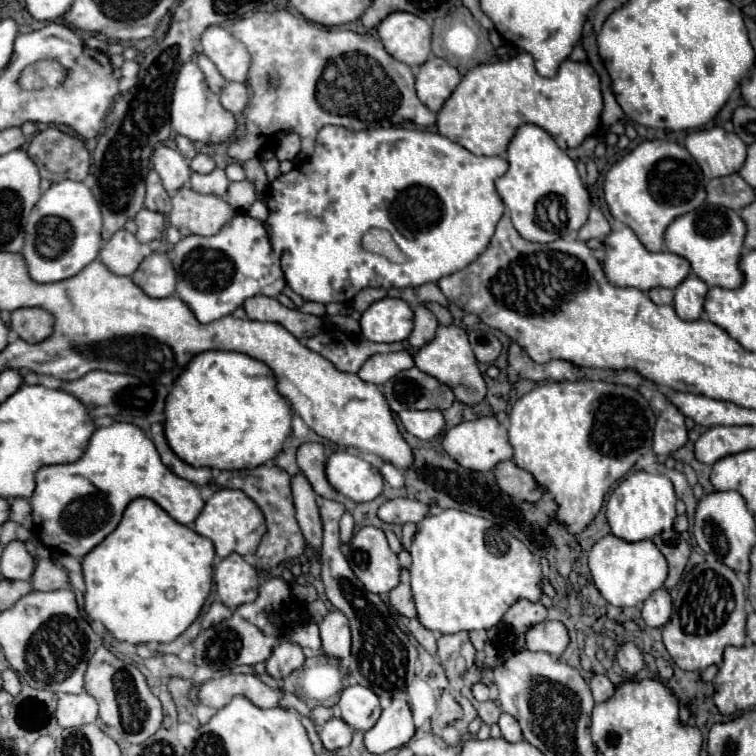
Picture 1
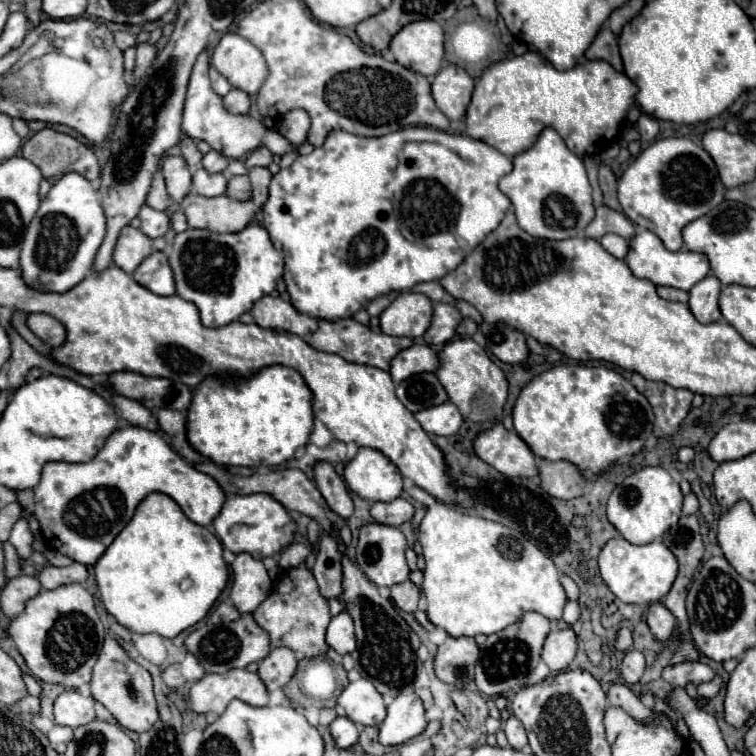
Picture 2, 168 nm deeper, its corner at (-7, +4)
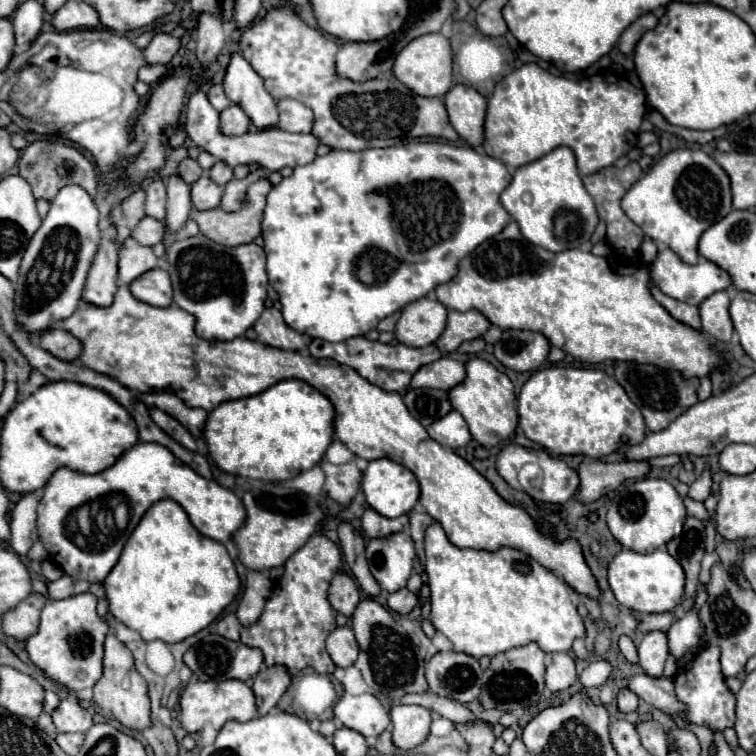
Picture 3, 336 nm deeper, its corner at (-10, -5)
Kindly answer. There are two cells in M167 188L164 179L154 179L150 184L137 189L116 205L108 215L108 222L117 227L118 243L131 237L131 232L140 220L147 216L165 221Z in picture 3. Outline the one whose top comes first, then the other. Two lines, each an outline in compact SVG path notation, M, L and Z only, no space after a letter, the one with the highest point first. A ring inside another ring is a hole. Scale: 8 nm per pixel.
M154 179L150 184L143 186L145 193L145 214L156 218L156 220L165 221L167 188L164 179Z
M139 188L116 205L108 215L108 222L114 223L117 227L118 243L131 237L132 230L146 217L144 201L144 189Z

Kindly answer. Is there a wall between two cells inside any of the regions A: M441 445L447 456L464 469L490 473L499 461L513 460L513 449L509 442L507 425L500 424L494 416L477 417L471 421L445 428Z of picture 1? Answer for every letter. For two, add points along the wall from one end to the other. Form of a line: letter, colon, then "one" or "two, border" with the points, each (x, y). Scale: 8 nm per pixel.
A: one

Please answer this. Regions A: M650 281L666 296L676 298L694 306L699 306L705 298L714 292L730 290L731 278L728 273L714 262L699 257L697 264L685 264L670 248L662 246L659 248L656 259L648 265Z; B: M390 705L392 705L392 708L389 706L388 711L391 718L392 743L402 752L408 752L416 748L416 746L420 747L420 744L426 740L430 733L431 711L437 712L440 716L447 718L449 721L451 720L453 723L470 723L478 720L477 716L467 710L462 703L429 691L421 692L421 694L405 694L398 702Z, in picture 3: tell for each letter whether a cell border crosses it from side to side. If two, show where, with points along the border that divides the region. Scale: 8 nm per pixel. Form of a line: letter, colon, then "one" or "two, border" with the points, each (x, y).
A: one
B: two, border (398, 702), (423, 705), (430, 711)

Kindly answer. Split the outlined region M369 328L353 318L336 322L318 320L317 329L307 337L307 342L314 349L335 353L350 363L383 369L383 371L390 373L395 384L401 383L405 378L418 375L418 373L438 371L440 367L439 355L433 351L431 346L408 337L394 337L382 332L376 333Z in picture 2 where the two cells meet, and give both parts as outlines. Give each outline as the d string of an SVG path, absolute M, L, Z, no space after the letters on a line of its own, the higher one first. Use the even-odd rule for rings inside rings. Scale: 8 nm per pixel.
M347 318L342 321L329 322L318 320L316 331L307 337L307 342L310 347L327 353L335 353L339 357L343 357L345 361L357 363L358 365L370 365L378 367L383 371L390 371L390 365L394 357L403 349L408 349L414 344L414 339L408 337L394 337L382 332L375 332L358 323L353 318Z
M415 341L412 347L403 349L393 358L390 375L395 384L418 373L436 372L440 367L439 355L431 346Z

